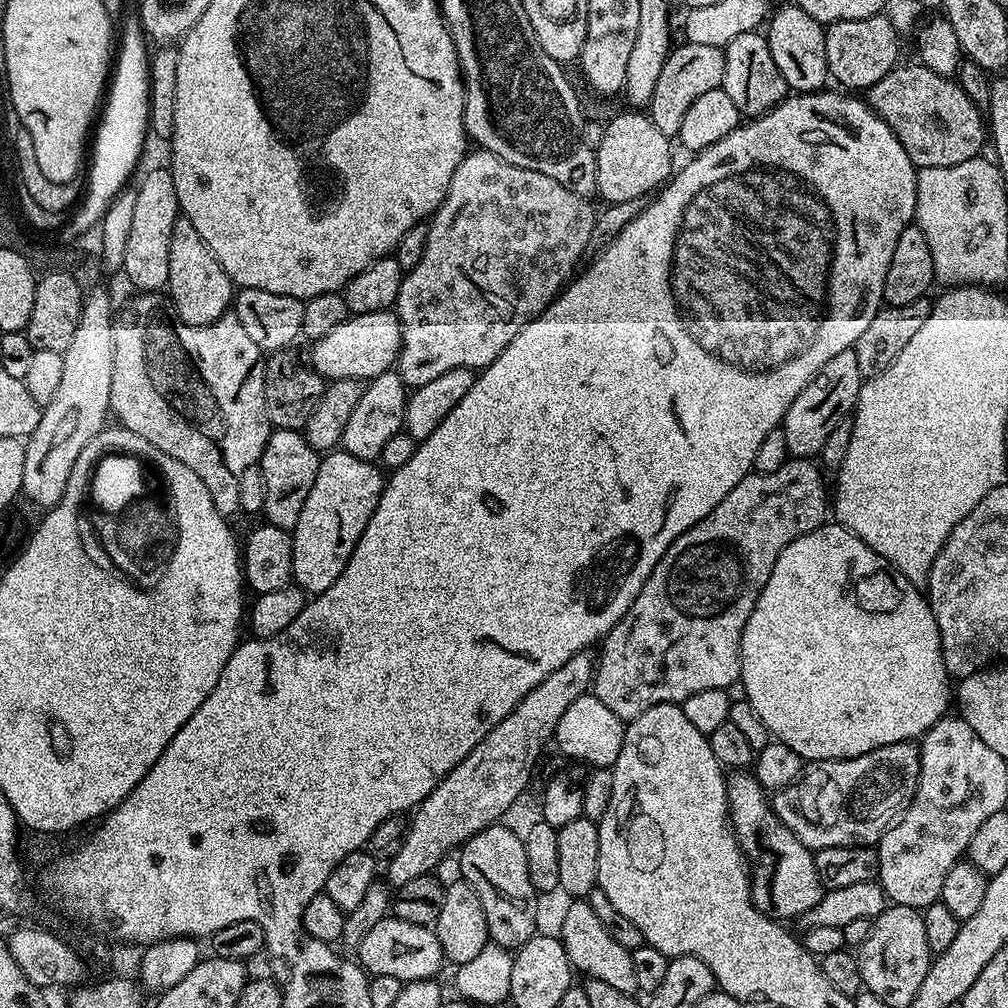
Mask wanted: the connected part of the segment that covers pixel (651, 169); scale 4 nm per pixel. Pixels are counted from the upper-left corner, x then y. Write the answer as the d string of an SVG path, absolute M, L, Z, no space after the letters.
M628 110L604 124L601 144L596 153L596 192L608 204L630 202L655 193L673 175L673 141L647 114L640 110Z

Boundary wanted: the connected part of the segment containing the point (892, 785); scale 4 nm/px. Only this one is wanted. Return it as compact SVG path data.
M894 742L849 760L813 760L803 765L800 779L771 797L772 809L780 821L810 849L830 846L876 846L880 837L910 806L920 777L920 749L912 742Z

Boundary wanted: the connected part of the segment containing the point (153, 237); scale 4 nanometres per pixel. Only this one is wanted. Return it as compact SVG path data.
M167 167L152 168L140 184L135 185L134 219L130 225L130 238L126 241L126 254L122 275L136 287L137 293L160 292L167 285L170 274L170 234L174 222L182 215L174 178Z

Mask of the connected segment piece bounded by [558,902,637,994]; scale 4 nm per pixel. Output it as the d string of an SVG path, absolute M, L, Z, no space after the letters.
M587 902L569 904L572 905L564 912L564 921L560 924L558 935L561 942L564 943L564 949L573 969L579 975L581 972L584 978L606 982L607 985L614 986L616 990L622 992L635 993L637 986L634 982L634 962L630 949L622 946L622 942L615 940L610 934L610 930L606 930L606 926L602 926L598 914L594 914L594 910Z

